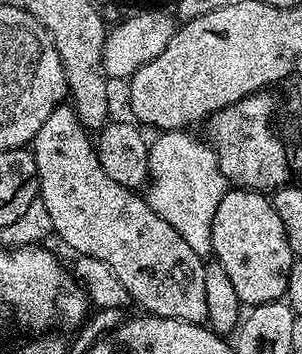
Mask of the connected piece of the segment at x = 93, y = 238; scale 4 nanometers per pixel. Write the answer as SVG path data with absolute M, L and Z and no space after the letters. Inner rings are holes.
M59 105L51 117L43 121L43 129L39 129L31 144L39 177L39 198L45 206L45 214L51 217L56 237L61 238L73 253L90 255L108 265L111 273L123 281L123 289L127 289L130 300L138 303L142 312L204 324L207 320L207 296L203 290L206 260L197 255L195 249L191 249L191 245L187 245L187 241L183 241L183 237L155 213L155 209L151 209L144 194L107 177L100 167L94 140L91 137L89 140L89 135L72 106Z

